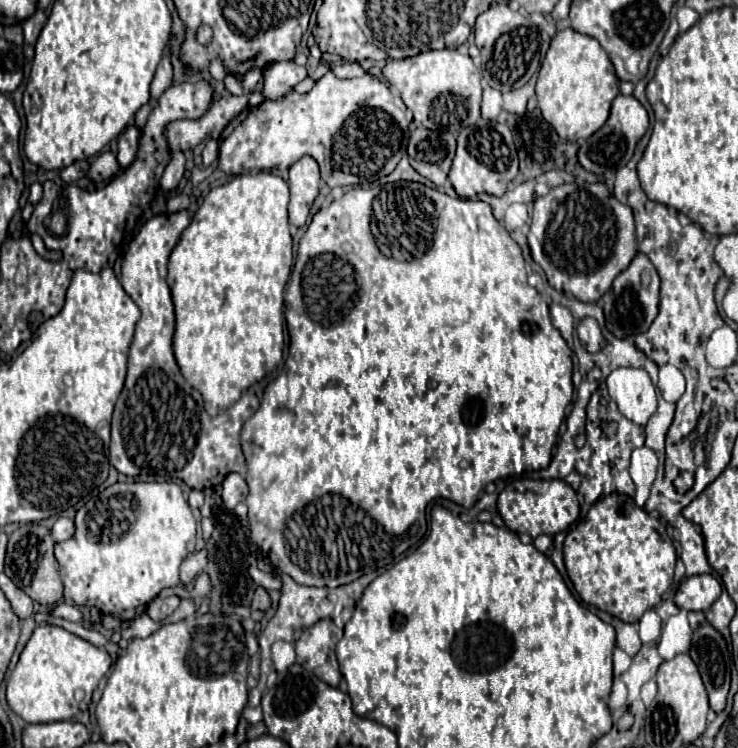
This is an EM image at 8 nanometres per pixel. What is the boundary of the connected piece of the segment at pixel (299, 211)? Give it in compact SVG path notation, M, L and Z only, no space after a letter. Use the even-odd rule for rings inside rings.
M303 156L289 168L289 224L305 224L311 204L319 194L319 180L319 166L311 156Z

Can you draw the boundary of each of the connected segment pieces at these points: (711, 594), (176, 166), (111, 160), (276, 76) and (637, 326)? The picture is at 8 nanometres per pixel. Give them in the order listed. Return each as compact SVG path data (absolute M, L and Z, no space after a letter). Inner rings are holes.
M697 574L685 578L675 592L675 604L683 610L709 610L709 606L719 598L721 584L711 574Z
M173 152L171 160L161 176L161 188L173 190L179 184L179 180L183 178L183 172L185 172L185 156L183 156L183 152Z
M101 152L97 158L93 158L91 162L91 172L89 178L95 182L107 182L111 180L117 172L121 170L117 158L113 152Z
M275 62L263 70L263 98L281 100L305 78L305 66L297 66L295 62Z
M639 252L629 264L629 268L615 278L611 290L603 296L605 328L617 338L627 338L647 332L647 328L657 316L657 306L659 306L659 276L655 266L647 260L647 256Z

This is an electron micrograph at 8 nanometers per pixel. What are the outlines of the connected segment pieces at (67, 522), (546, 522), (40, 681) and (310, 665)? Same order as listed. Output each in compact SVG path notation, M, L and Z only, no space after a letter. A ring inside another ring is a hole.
M59 518L53 528L51 528L51 534L53 534L53 540L55 542L63 542L63 540L69 540L73 534L75 534L75 524L71 518Z
M519 478L513 480L503 488L497 500L499 514L507 528L517 534L527 534L537 538L539 534L557 534L567 530L579 518L579 500L577 492L565 480L533 480L533 478Z
M45 624L37 626L25 644L19 662L7 682L7 704L29 724L73 720L79 714L75 690L87 690L91 694L99 680L107 674L111 658L103 648L89 644L87 640L63 630L61 626Z
M319 620L311 628L305 628L301 638L295 642L297 662L329 686L337 686L341 680L335 658L335 646L341 636L343 630L339 630L333 620Z

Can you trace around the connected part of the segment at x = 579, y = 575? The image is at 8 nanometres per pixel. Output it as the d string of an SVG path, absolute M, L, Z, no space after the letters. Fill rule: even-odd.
M619 494L599 498L587 516L569 530L563 542L563 556L567 574L581 600L623 622L639 622L643 612L651 610L661 600L661 596L673 584L673 570L677 562L673 538L667 534L667 528L659 520L651 518L643 508L635 506L633 498Z

